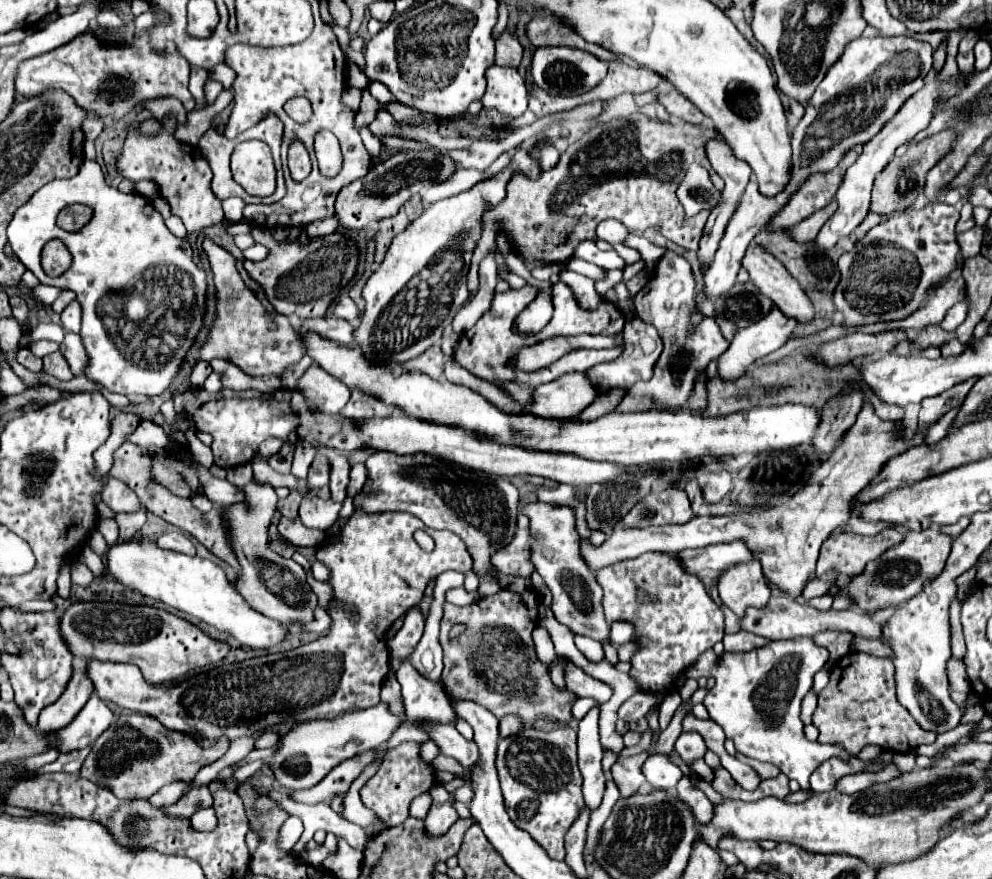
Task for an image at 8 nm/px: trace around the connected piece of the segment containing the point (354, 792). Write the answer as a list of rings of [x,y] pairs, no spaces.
[[[382,744],[380,748],[376,748],[376,752],[378,752],[378,762],[376,762],[374,766],[368,766],[368,768],[352,782],[348,794],[342,798],[342,816],[344,816],[344,820],[364,828],[368,840],[388,828],[388,826],[380,824],[380,822],[378,822],[378,816],[362,804],[360,794],[358,794],[358,792],[360,792],[360,786],[364,786],[364,782],[376,774],[376,770],[378,770],[378,766],[380,766],[380,760],[382,760],[384,754],[386,754],[386,744]]]

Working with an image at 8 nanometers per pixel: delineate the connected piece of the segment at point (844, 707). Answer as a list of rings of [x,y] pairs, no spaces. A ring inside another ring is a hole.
[[[850,652],[830,668],[830,682],[818,694],[812,724],[820,730],[820,744],[842,744],[846,754],[856,756],[864,746],[876,744],[892,752],[914,752],[920,744],[932,744],[936,732],[928,732],[896,700],[894,666],[888,658]]]

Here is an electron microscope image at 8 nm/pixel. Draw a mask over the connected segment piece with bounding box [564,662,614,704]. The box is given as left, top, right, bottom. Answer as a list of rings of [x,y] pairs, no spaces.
[[[568,662],[564,666],[564,678],[566,678],[566,684],[568,684],[570,692],[574,692],[578,696],[590,696],[590,698],[598,700],[600,704],[608,702],[610,696],[614,694],[612,686],[592,678],[582,668],[574,666],[572,662]]]

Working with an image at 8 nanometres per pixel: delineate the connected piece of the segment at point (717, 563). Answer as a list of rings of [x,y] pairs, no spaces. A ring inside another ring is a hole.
[[[732,540],[726,544],[712,544],[704,548],[694,548],[694,550],[682,550],[678,552],[678,558],[684,562],[686,570],[692,574],[700,574],[702,570],[714,570],[716,574],[722,574],[724,570],[744,564],[750,560],[756,560],[756,554],[746,546],[742,540]],[[684,556],[692,556],[692,562],[686,562]]]

